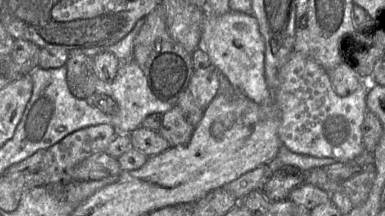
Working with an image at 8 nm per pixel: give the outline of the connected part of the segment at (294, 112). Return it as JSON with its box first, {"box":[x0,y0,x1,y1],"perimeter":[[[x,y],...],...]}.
{"box":[274,50,369,162],"perimeter":[[[293,50],[278,73],[274,100],[280,111],[278,135],[282,145],[290,151],[315,157],[329,157],[337,162],[354,159],[366,149],[362,142],[362,124],[367,109],[366,96],[369,89],[368,79],[360,79],[359,86],[350,95],[341,97],[333,89],[328,71],[311,58]]]}

